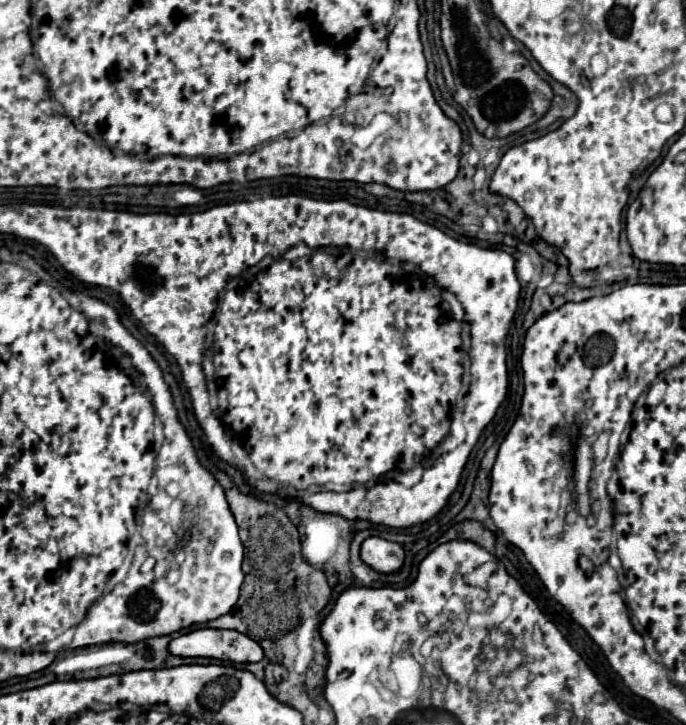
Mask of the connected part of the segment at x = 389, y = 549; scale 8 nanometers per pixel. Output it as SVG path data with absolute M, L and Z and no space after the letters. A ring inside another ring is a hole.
M369 536L367 540L363 540L359 556L373 570L383 572L383 574L391 574L403 566L405 552L403 552L401 544L397 544L397 542L389 542L389 540L377 538L377 536Z

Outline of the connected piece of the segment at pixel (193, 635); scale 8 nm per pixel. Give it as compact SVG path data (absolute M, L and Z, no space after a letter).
M203 628L187 632L169 642L169 652L183 658L215 658L237 664L259 662L263 658L261 646L249 636L235 630Z

